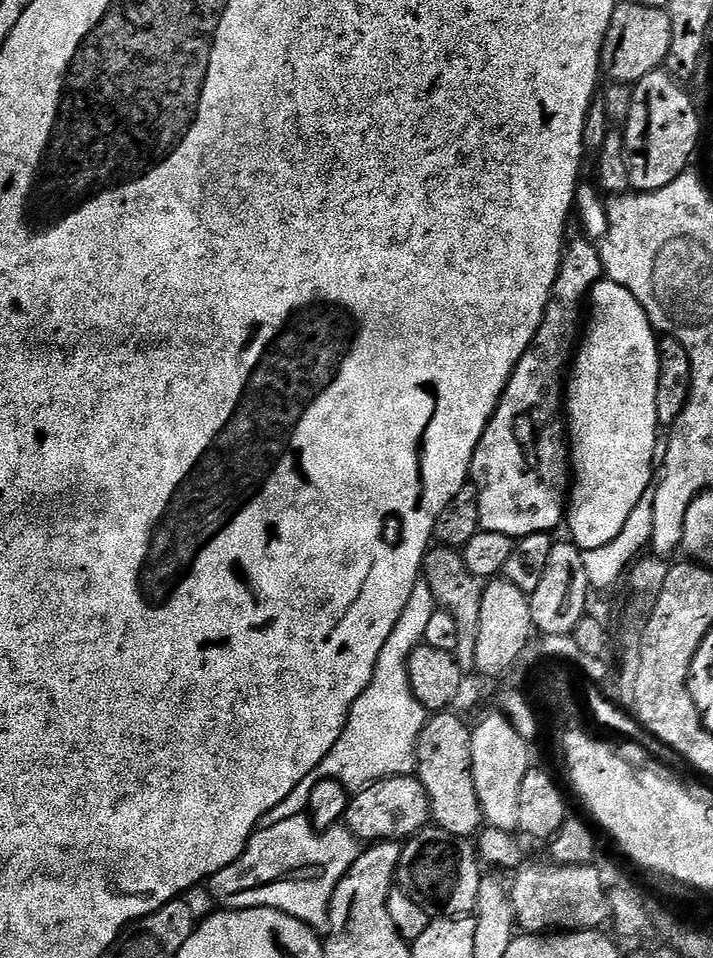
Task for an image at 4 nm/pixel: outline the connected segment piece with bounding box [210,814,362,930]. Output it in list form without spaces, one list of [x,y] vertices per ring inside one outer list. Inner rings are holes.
[[[301,814],[294,818],[286,818],[286,822],[278,822],[278,826],[260,828],[253,832],[248,838],[248,845],[244,847],[244,853],[218,875],[211,877],[210,891],[221,909],[273,908],[285,912],[287,916],[298,918],[313,930],[324,930],[329,927],[328,915],[334,890],[338,882],[342,882],[350,866],[354,866],[361,851],[361,841],[357,840],[346,826],[318,832],[307,815]]]

